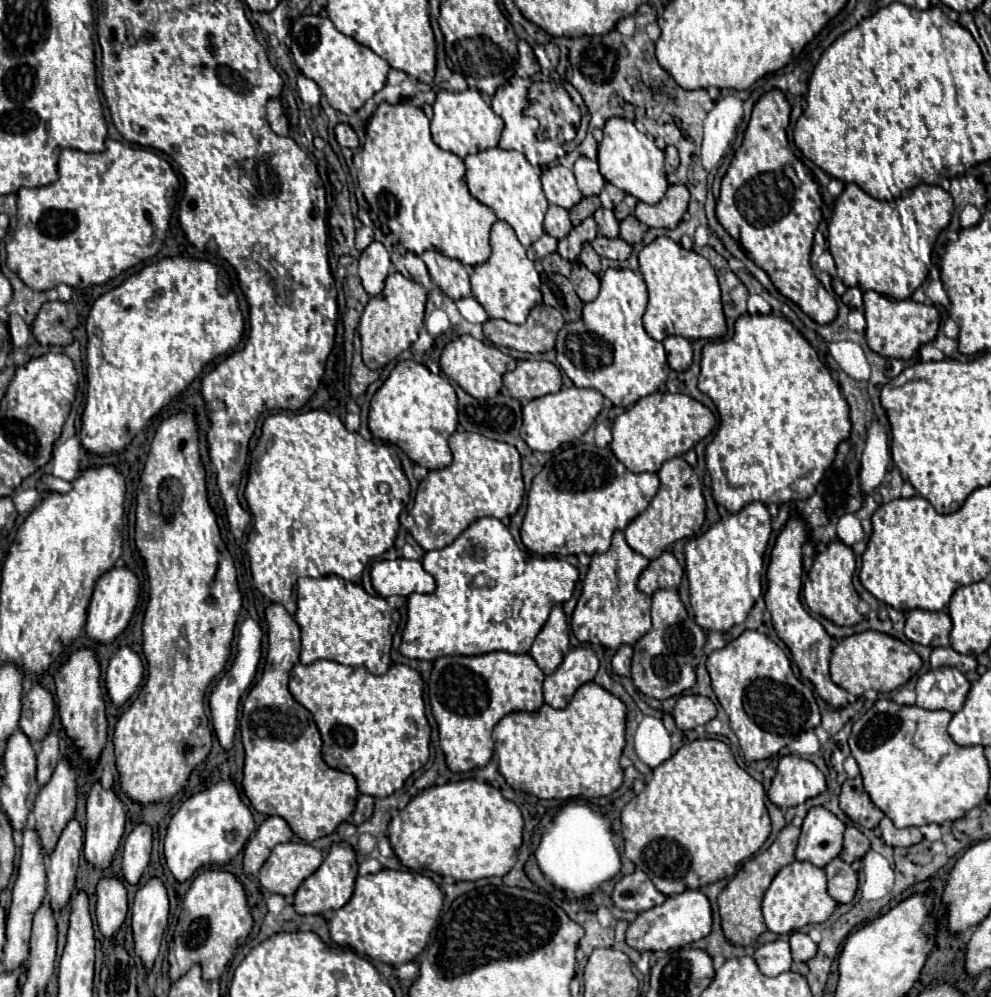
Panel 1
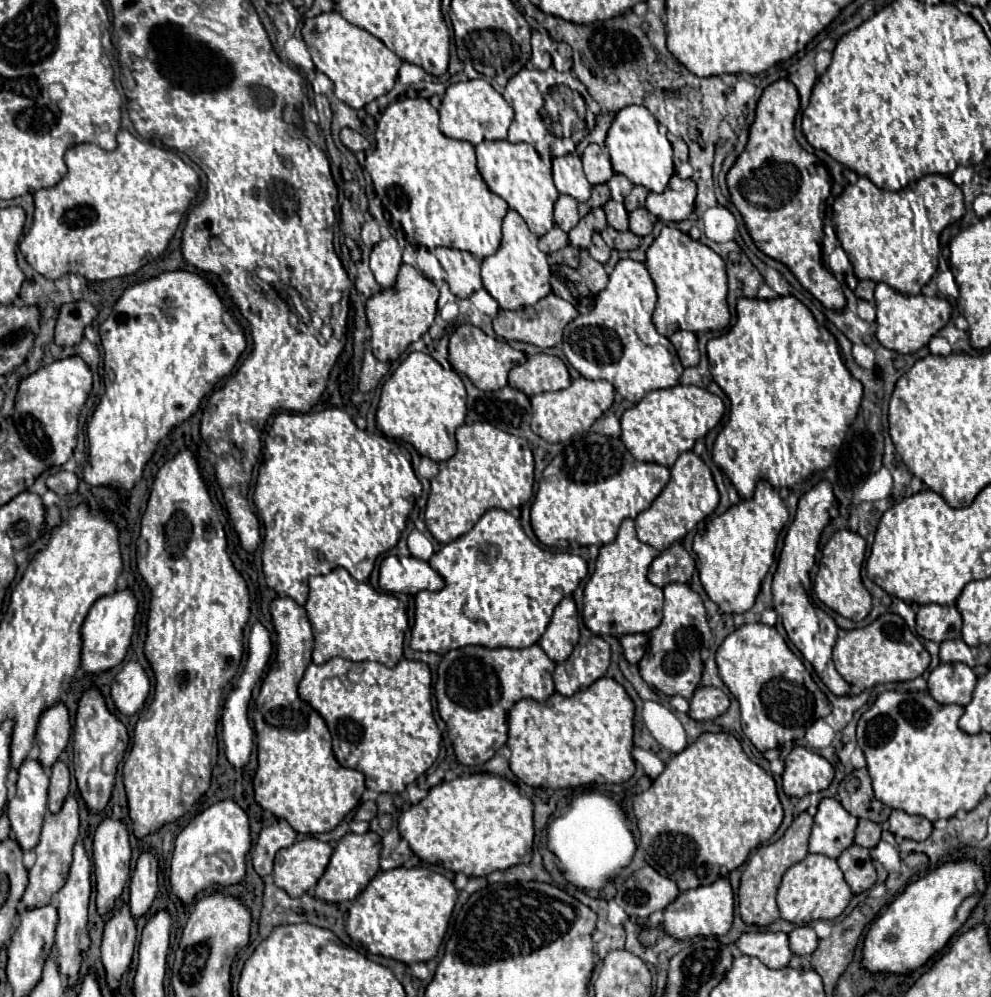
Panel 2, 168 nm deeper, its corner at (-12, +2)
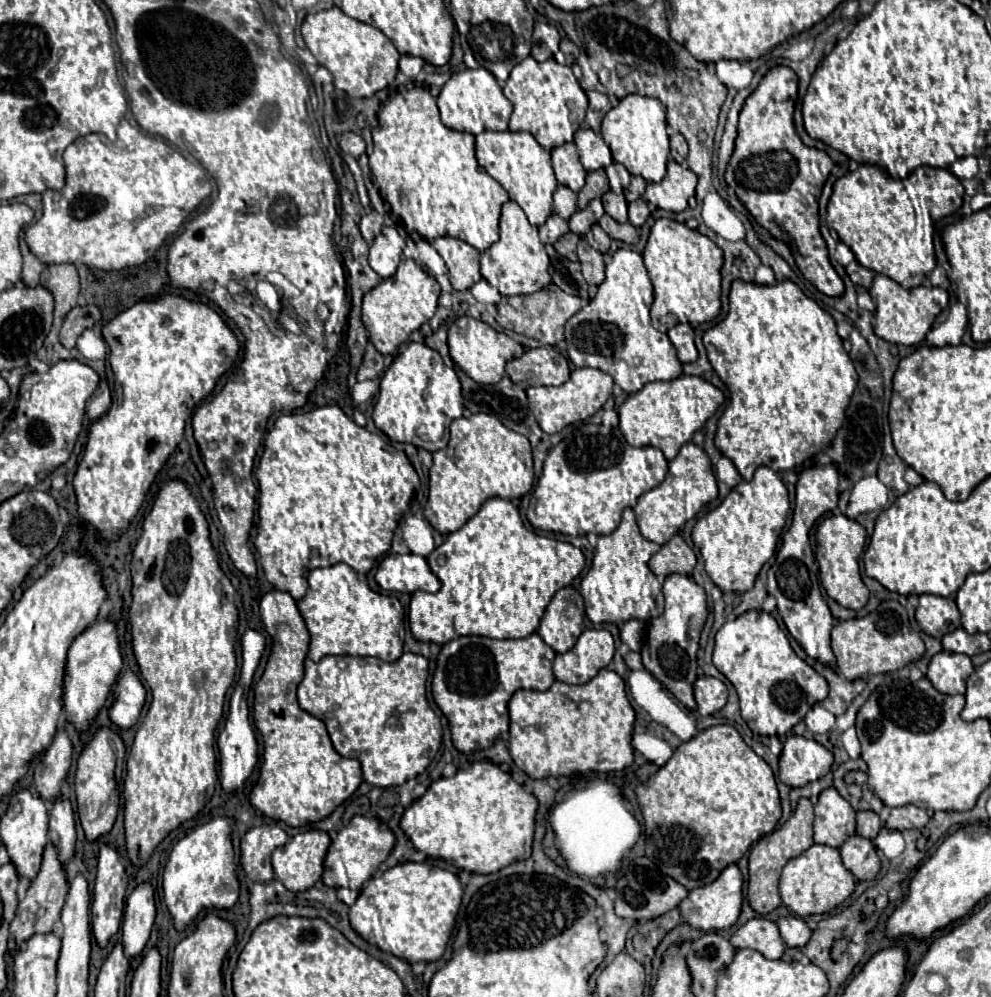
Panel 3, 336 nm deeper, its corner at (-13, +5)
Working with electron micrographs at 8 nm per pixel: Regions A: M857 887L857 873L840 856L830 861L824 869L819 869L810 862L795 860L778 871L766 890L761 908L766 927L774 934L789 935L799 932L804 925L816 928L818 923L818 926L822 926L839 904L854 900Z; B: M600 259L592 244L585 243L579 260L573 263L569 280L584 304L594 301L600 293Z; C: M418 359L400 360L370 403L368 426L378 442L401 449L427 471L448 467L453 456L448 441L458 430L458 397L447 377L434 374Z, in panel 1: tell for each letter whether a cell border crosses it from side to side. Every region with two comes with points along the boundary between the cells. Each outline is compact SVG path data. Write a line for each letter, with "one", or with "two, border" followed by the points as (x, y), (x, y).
A: two, border (823, 869), (826, 877), (826, 892), (838, 904)
B: two, border (578, 262), (581, 262), (591, 272), (599, 275)
C: one

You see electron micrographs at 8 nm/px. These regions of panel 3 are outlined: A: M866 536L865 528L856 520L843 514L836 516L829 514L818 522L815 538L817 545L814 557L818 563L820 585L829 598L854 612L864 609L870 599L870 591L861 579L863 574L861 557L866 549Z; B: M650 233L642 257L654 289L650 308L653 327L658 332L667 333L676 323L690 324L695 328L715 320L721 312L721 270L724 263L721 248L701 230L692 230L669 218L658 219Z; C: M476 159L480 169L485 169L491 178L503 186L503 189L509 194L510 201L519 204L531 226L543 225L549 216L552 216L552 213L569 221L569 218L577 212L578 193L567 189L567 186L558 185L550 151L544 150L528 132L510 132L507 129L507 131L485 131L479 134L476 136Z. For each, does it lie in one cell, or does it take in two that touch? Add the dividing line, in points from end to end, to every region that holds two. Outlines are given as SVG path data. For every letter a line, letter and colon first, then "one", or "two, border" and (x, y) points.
A: one
B: one
C: two, border (558, 185), (552, 193), (552, 212)

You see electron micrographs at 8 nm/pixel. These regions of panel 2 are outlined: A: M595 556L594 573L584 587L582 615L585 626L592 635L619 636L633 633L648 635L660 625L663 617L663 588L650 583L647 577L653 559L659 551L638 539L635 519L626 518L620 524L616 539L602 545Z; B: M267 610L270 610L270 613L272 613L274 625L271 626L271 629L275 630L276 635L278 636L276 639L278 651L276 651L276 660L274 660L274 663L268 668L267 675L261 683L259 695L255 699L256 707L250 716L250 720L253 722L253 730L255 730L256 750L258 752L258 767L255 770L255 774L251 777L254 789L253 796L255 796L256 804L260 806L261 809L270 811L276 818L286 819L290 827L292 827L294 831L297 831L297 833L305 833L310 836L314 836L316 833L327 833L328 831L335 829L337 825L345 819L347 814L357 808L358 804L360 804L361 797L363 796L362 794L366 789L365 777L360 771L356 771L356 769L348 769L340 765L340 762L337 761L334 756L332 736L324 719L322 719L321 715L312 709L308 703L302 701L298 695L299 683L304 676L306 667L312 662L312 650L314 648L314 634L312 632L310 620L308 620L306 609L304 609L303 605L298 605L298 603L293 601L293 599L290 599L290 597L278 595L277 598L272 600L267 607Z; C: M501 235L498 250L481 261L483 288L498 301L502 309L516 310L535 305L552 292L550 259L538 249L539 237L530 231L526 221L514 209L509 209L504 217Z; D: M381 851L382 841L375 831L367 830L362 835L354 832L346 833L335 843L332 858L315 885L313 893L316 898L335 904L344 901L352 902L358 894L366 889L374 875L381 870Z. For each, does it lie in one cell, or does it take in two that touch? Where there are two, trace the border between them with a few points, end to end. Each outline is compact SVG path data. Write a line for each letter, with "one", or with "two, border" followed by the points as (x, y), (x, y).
A: one
B: one
C: one
D: one

